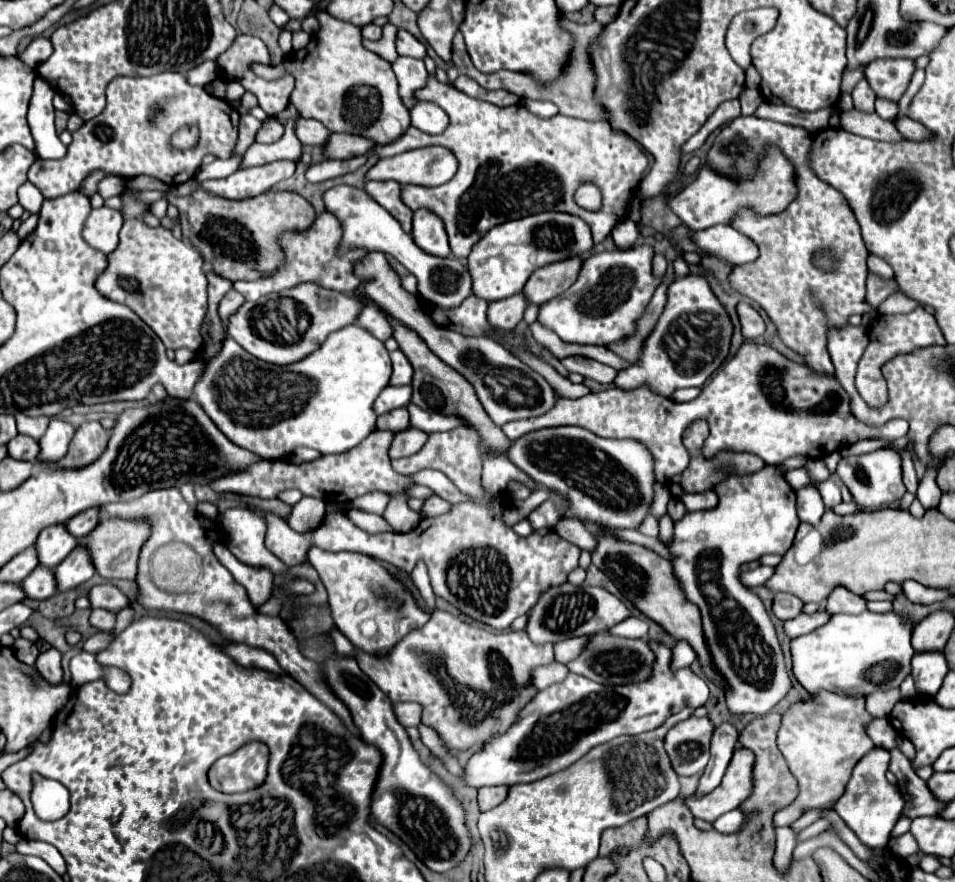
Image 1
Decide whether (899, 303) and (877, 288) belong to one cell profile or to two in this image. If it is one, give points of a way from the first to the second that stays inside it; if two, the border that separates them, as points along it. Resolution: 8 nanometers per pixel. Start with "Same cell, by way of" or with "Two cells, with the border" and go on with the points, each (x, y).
Two cells, with the border (876, 310), (880, 306), (880, 303), (883, 303), (892, 293), (894, 293), (894, 291), (899, 290)

